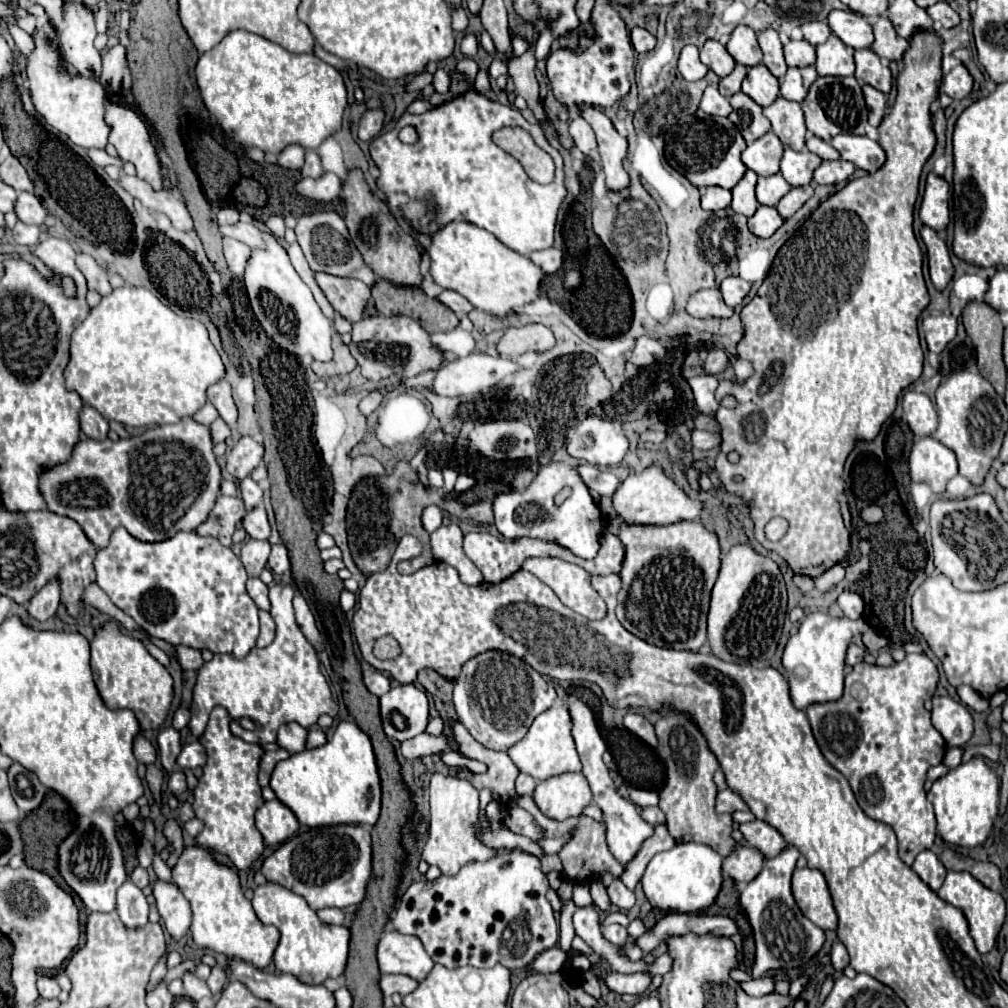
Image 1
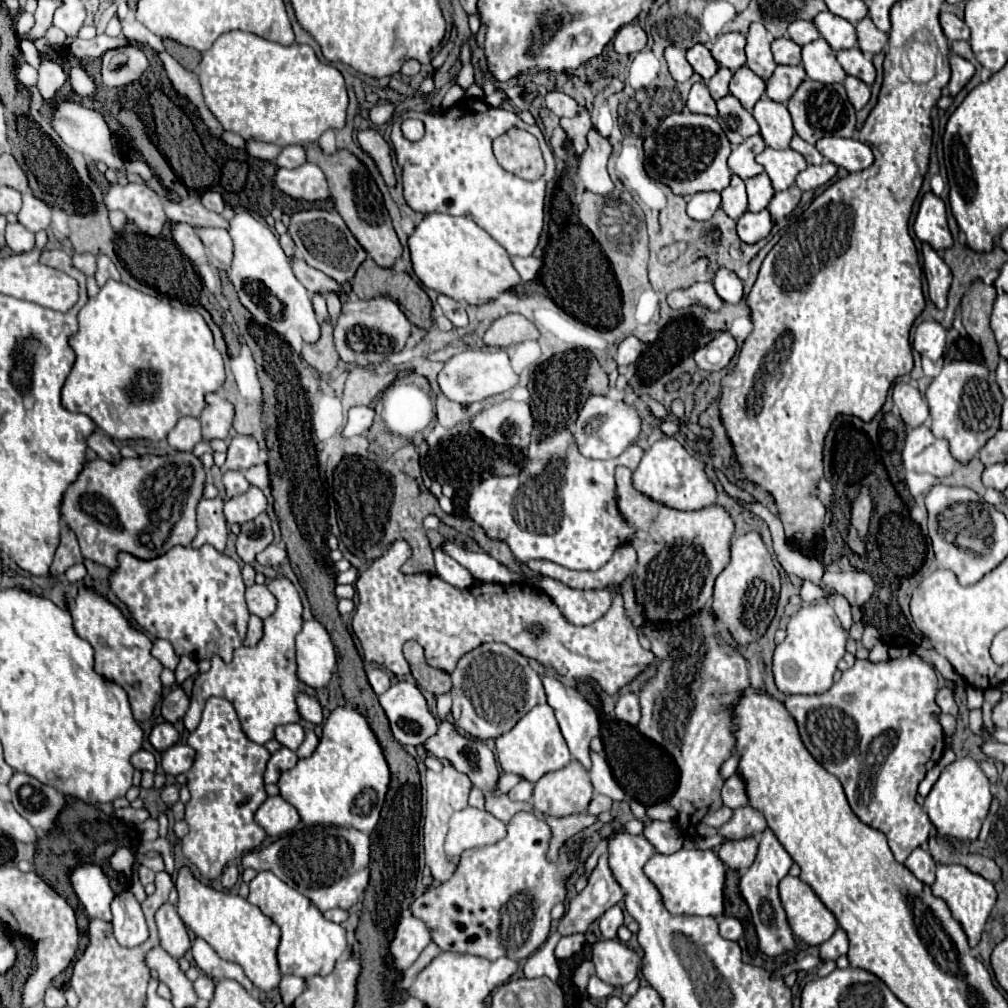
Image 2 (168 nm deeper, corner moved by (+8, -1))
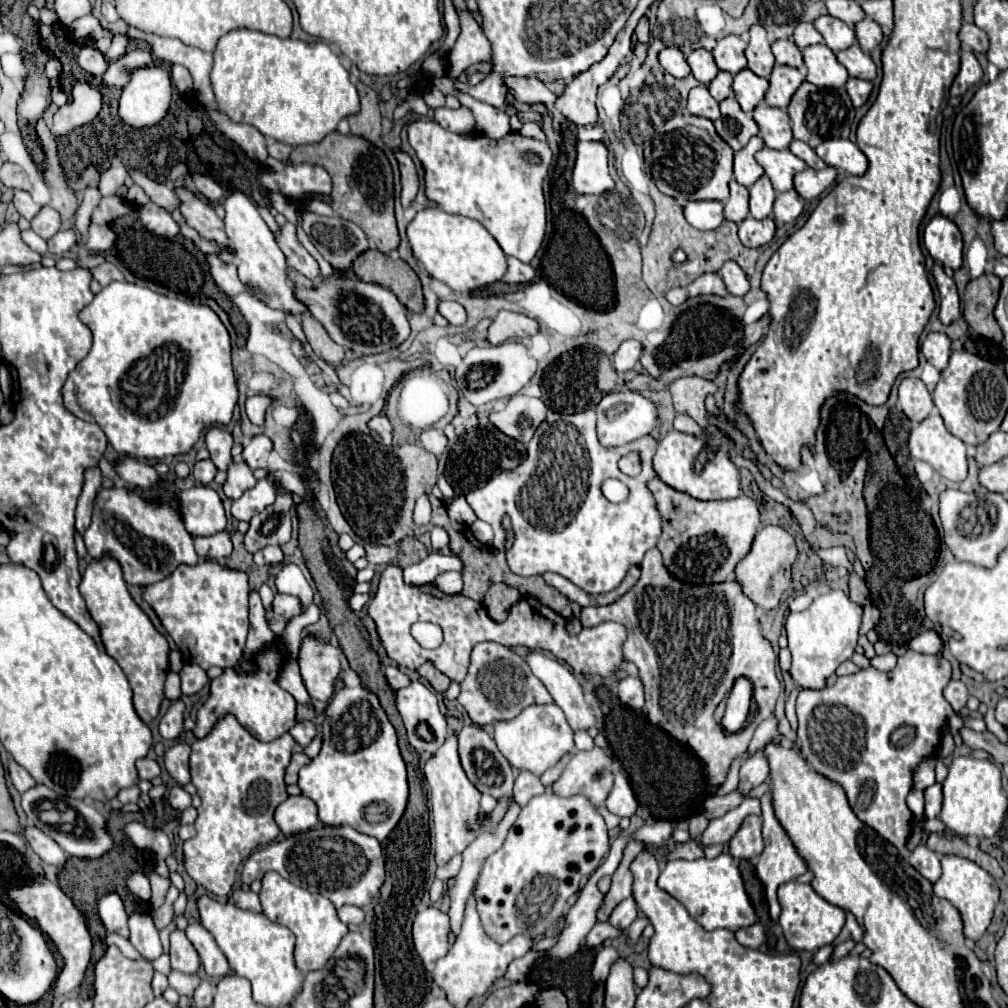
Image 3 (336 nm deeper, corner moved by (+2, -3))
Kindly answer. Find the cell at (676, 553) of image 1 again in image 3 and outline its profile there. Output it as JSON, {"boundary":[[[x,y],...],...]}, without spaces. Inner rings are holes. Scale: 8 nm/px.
{"boundary":[[[660,479],[648,481],[648,489],[656,497],[656,509],[662,517],[662,537],[656,547],[662,553],[668,573],[688,585],[710,585],[732,579],[734,567],[748,555],[760,523],[756,501],[750,497],[696,501],[686,493],[670,489]]]}

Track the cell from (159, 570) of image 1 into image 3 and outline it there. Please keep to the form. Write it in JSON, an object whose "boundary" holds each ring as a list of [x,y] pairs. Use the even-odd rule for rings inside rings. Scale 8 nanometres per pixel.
{"boundary":[[[206,559],[196,565],[178,565],[164,581],[144,585],[142,599],[154,609],[162,627],[178,645],[186,663],[196,663],[202,669],[212,665],[234,667],[242,657],[248,623],[248,575],[240,569],[230,569],[218,561]]]}

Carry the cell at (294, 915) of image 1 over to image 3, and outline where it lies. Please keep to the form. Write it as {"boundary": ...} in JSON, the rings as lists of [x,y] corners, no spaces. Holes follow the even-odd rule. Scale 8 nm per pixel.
{"boundary":[[[268,871],[264,875],[262,889],[260,889],[260,903],[268,919],[288,927],[296,935],[294,963],[302,973],[322,969],[332,957],[332,953],[336,951],[336,947],[340,945],[342,937],[348,933],[348,927],[338,919],[334,905],[326,897],[292,885],[290,881],[280,877],[276,871]]]}

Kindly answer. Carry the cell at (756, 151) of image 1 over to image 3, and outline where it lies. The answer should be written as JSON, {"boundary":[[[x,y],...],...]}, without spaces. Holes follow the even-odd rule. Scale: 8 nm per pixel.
{"boundary":[[[756,135],[748,141],[748,145],[744,149],[734,153],[734,177],[740,185],[750,187],[764,175],[764,169],[754,159],[756,151],[760,151],[762,147],[764,147],[764,141]]]}

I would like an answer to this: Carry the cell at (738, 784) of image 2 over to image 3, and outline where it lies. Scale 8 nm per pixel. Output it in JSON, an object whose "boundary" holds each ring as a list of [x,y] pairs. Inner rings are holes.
{"boundary":[[[758,751],[754,757],[750,757],[742,763],[738,791],[746,797],[754,787],[764,783],[766,779],[768,779],[768,761],[764,759],[762,751]]]}

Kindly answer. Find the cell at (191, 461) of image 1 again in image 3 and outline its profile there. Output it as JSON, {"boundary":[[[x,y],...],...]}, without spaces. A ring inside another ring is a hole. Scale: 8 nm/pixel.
{"boundary":[[[168,477],[158,479],[154,501],[130,487],[100,487],[94,501],[92,523],[84,533],[84,543],[92,559],[102,559],[108,553],[120,563],[126,583],[140,587],[148,585],[148,581],[156,583],[168,577],[180,563],[194,565],[198,559],[192,535],[184,525],[180,503],[174,495],[174,483]]]}

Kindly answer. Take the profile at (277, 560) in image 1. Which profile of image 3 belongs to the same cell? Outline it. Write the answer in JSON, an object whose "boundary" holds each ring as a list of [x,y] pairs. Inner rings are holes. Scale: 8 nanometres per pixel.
{"boundary":[[[266,547],[254,553],[254,561],[256,565],[276,565],[284,561],[284,553],[280,547]]]}

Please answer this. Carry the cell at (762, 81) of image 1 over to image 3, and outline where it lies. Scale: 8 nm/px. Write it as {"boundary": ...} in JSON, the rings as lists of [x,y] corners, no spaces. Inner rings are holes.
{"boundary":[[[742,69],[738,75],[734,75],[732,89],[734,89],[734,95],[736,95],[742,111],[750,113],[764,99],[764,95],[768,91],[768,79],[758,77],[750,69]]]}

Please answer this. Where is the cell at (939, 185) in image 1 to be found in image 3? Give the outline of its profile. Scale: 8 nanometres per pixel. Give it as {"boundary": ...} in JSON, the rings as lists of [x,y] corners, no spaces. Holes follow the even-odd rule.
{"boundary":[[[934,215],[924,229],[924,245],[934,261],[942,263],[946,269],[958,269],[962,265],[964,243],[952,219]]]}

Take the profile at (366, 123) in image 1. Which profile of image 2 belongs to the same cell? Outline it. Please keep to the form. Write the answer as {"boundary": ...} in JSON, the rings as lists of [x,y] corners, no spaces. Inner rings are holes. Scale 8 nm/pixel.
{"boundary":[[[372,129],[360,131],[358,133],[358,143],[360,147],[372,155],[372,159],[376,161],[384,181],[388,187],[396,185],[396,175],[394,175],[394,165],[392,165],[392,155],[390,155],[390,145],[384,141],[384,137]]]}

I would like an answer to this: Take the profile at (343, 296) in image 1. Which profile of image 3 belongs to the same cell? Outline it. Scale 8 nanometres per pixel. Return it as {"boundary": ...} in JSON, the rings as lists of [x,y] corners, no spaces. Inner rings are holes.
{"boundary":[[[288,221],[284,227],[280,227],[280,233],[276,235],[276,241],[278,241],[280,249],[286,255],[286,263],[292,269],[296,269],[298,273],[306,275],[312,281],[316,281],[320,277],[320,267],[318,267],[316,259],[298,241],[298,237],[296,237],[296,225],[294,223]]]}

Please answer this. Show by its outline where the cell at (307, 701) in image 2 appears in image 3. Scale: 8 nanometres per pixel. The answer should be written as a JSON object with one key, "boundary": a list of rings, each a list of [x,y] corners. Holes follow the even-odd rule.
{"boundary":[[[290,659],[286,663],[286,669],[280,673],[280,685],[298,701],[298,705],[312,705],[312,699],[302,683],[302,677],[298,673],[298,663],[296,659]]]}

